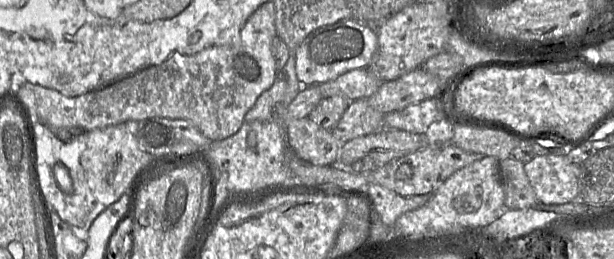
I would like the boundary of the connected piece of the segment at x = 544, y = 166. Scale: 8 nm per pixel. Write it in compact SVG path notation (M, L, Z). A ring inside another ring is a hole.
M565 155L534 156L531 161L524 163L524 169L541 203L565 204L572 202L580 193L581 166L571 162Z

